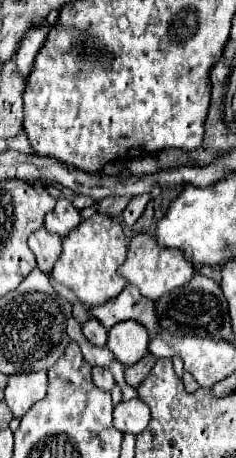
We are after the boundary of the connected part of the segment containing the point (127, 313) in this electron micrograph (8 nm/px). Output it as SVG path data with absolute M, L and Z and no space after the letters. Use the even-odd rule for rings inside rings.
M127 285L117 297L109 299L109 303L95 307L91 311L91 315L97 321L101 321L103 327L107 327L107 329L121 321L127 321L127 319L143 323L151 335L155 335L161 329L157 323L153 301L145 299L133 285Z

